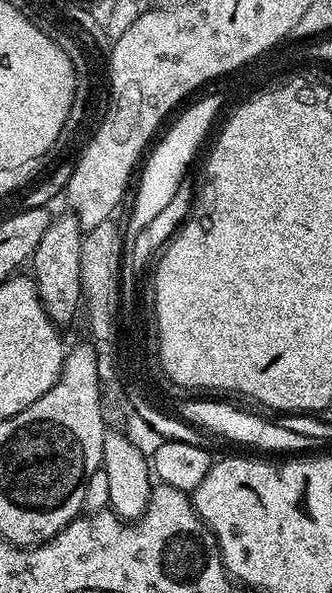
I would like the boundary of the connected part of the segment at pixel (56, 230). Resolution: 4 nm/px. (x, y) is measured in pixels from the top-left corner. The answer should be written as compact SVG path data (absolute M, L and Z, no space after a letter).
M54 215L31 257L31 265L33 264L31 279L37 285L37 293L46 314L58 326L71 323L73 315L79 312L79 307L83 302L81 295L82 235L83 229L72 215Z

